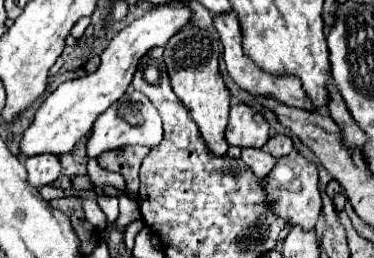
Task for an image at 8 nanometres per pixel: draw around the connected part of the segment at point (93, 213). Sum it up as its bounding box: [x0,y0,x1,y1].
[81,198,107,230]

